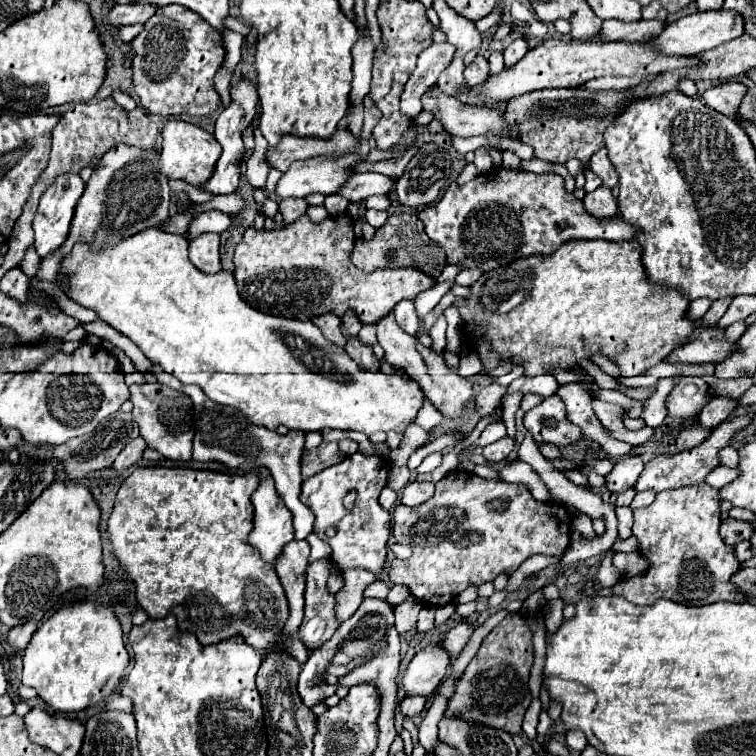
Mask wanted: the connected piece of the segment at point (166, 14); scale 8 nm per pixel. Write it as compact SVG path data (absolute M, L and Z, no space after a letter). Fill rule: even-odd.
M182 5L160 7L144 23L142 33L130 41L130 49L134 49L134 91L146 111L160 117L202 117L220 107L212 79L224 61L224 41L198 13ZM212 49L216 49L216 63Z

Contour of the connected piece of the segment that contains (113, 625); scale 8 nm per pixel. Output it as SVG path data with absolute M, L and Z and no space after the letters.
M72 603L60 607L48 621L44 621L36 633L32 635L30 645L24 653L24 671L22 671L22 683L28 687L34 687L38 697L58 715L76 715L88 707L98 705L110 695L108 679L122 679L122 673L128 665L128 653L124 649L122 639L122 627L112 613L110 607L102 603Z

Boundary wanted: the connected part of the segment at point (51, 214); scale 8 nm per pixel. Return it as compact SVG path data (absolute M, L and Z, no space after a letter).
M60 175L42 195L34 217L34 247L40 257L58 249L70 231L74 207L84 193L84 183L78 175Z

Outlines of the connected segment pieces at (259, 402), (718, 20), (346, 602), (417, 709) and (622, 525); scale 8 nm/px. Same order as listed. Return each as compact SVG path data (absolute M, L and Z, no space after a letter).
M150 227L146 231L140 231L138 235L122 239L118 245L106 247L102 251L94 251L94 249L86 247L86 245L76 243L72 253L62 261L62 273L66 273L70 277L70 291L68 291L68 295L70 295L72 301L76 301L78 305L82 305L86 309L96 311L104 323L112 325L122 335L130 337L140 347L140 351L150 361L158 363L166 373L172 373L182 383L198 385L214 403L230 405L230 407L242 411L246 415L246 419L250 419L250 423L260 423L260 425L264 425L268 429L276 429L278 425L286 425L288 429L300 429L300 431L320 431L324 427L332 427L332 429L352 429L352 431L360 431L364 435L372 435L376 431L384 431L384 433L388 433L388 431L404 431L406 425L416 419L416 413L422 407L424 395L420 393L420 389L412 381L404 381L402 375L384 375L384 373L360 371L350 361L350 357L346 355L344 349L340 349L334 343L324 339L322 331L312 321L274 317L274 315L264 315L264 313L260 313L256 309L250 309L250 305L240 299L236 283L234 283L234 277L232 277L230 271L218 271L214 275L206 275L206 273L198 271L190 263L190 259L188 259L188 241L182 235L170 235L166 231Z
M704 11L704 13L694 13L688 17L682 17L678 21L666 23L662 29L662 35L656 35L648 43L656 49L662 51L664 55L698 55L702 51L714 49L726 41L732 41L744 33L744 21L736 11Z
M350 569L342 577L344 587L336 593L338 607L334 607L338 623L344 623L346 619L350 619L350 615L354 615L364 599L364 589L376 581L376 577L366 569Z
M416 695L416 697L406 697L406 699L400 703L400 713L402 713L404 717L416 717L416 715L420 715L424 709L426 709L426 697L420 697L420 695Z
M616 507L616 517L618 517L618 535L620 537L630 537L632 529L632 509L630 507Z

